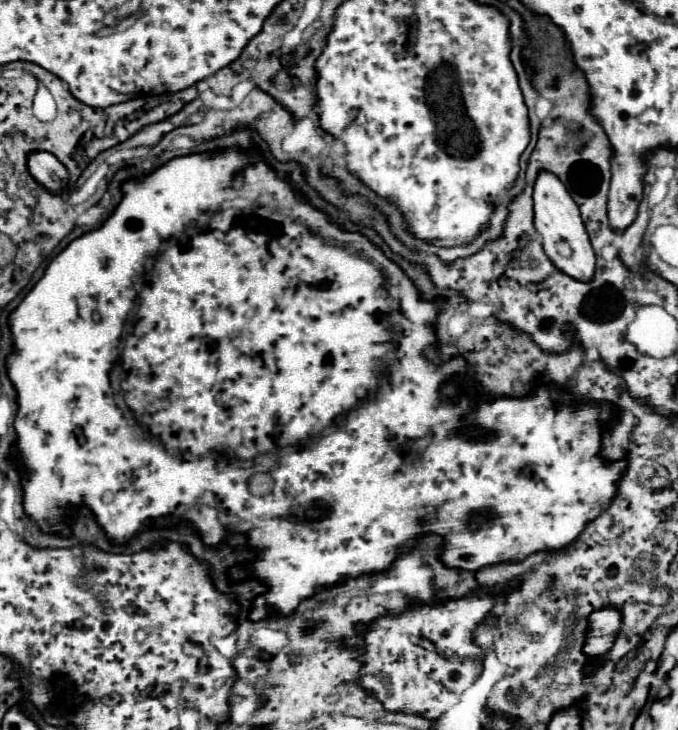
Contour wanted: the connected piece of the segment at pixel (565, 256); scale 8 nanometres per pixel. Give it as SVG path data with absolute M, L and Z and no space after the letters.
M539 173L535 191L533 191L533 201L535 201L535 229L543 239L543 249L551 263L565 275L589 283L595 273L595 257L591 249L591 241L587 237L587 231L583 229L583 221L579 217L579 207L575 205L573 197L567 193L565 185L553 175L553 173Z

